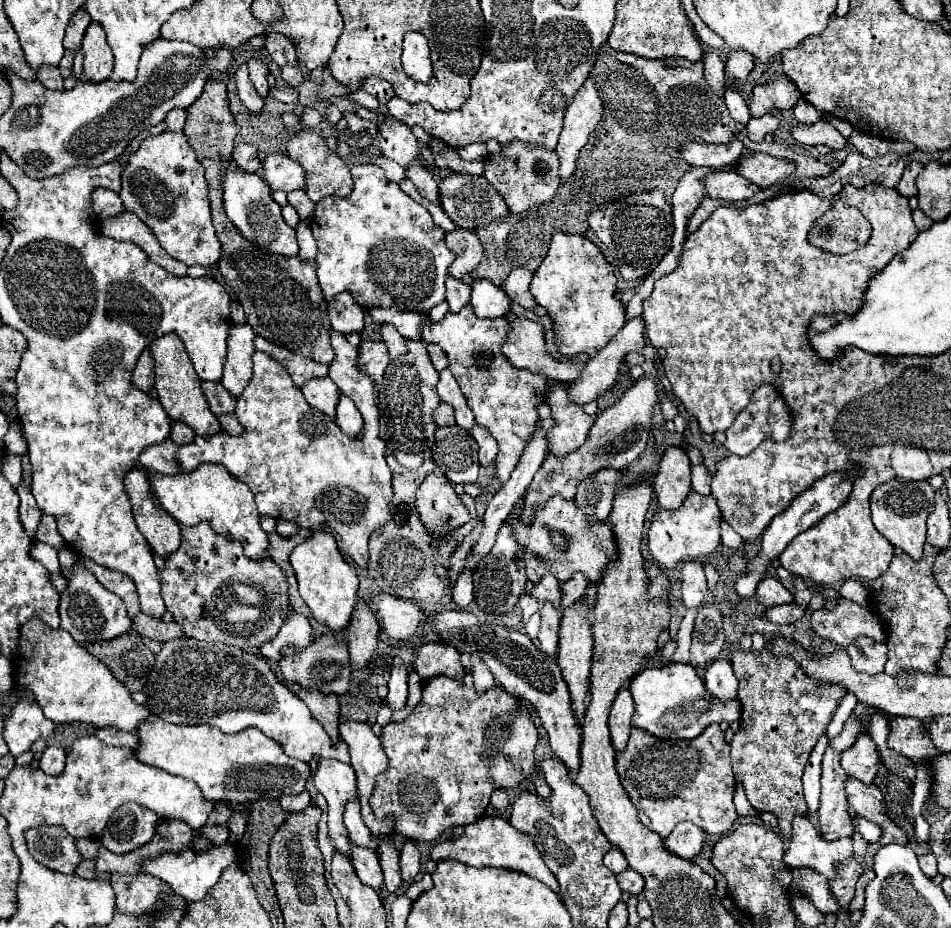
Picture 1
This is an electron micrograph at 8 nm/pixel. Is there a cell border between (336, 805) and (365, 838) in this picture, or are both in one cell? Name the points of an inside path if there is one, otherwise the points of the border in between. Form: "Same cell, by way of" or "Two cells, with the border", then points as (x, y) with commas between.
Two cells, with the border (350, 843), (348, 830), (344, 825), (343, 814), (347, 802), (349, 802), (349, 800), (358, 799)

